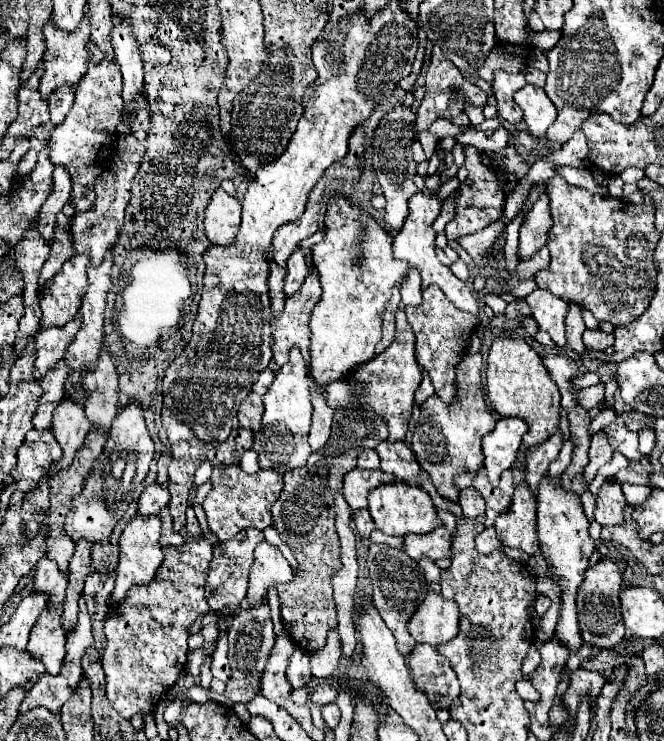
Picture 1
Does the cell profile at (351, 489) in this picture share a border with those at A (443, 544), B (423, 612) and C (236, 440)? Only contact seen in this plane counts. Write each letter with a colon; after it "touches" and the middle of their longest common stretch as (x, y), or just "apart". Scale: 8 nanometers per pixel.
A: apart
B: apart
C: apart

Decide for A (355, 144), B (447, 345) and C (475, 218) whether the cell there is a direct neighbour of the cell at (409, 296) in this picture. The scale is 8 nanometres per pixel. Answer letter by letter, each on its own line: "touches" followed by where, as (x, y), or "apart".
A: apart
B: touches (420, 302)
C: apart

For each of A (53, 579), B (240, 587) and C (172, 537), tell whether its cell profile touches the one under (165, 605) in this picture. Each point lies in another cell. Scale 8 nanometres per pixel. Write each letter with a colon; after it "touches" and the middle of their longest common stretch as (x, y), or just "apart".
A: apart
B: touches (206, 582)
C: touches (173, 545)

